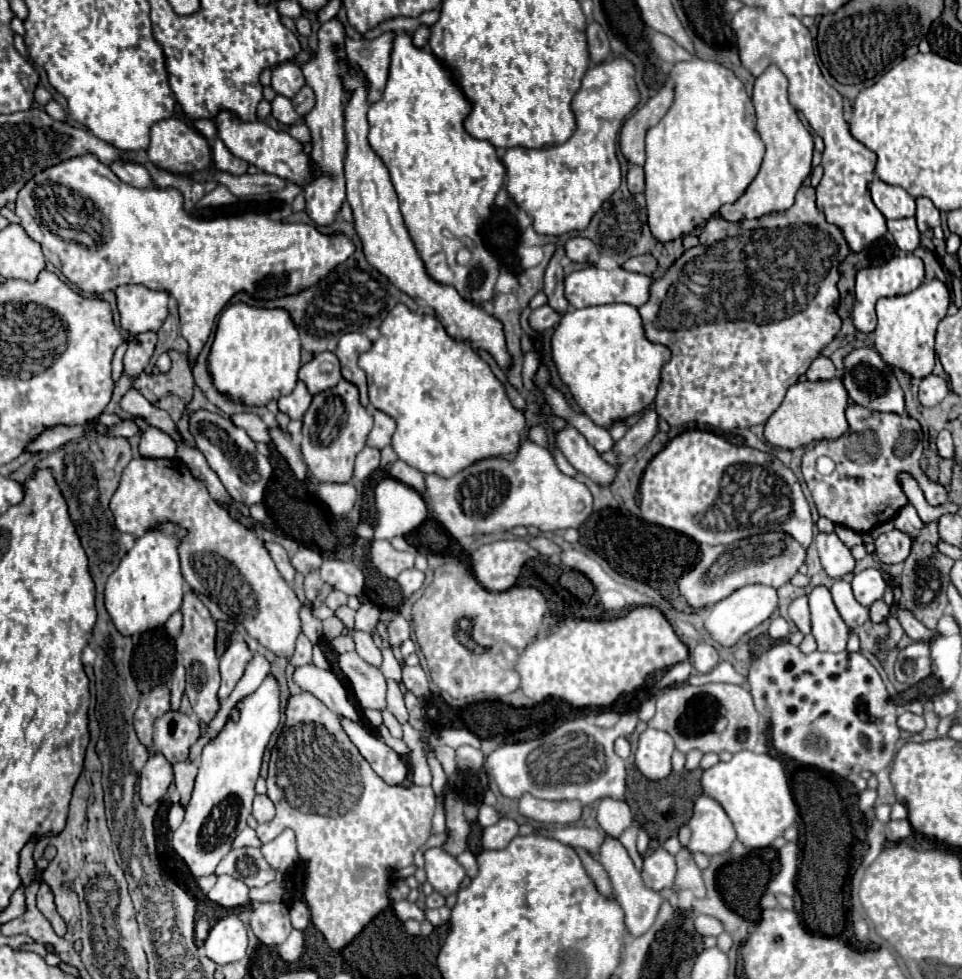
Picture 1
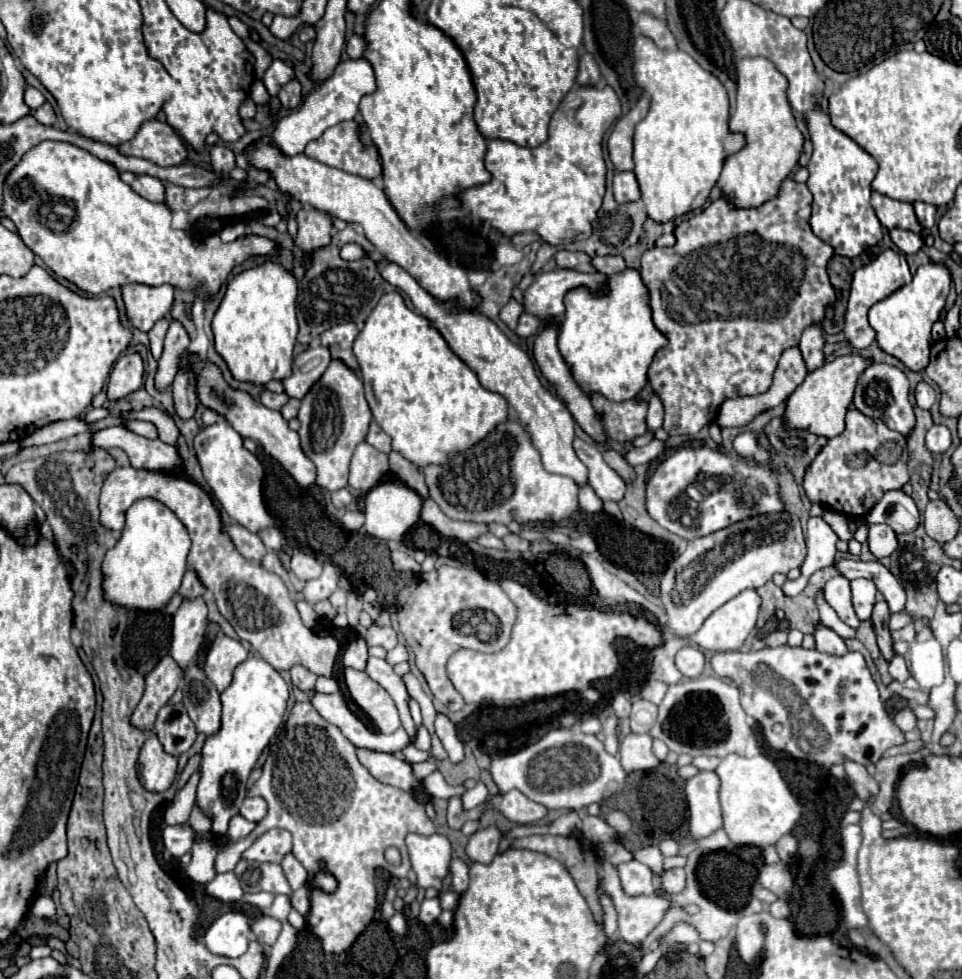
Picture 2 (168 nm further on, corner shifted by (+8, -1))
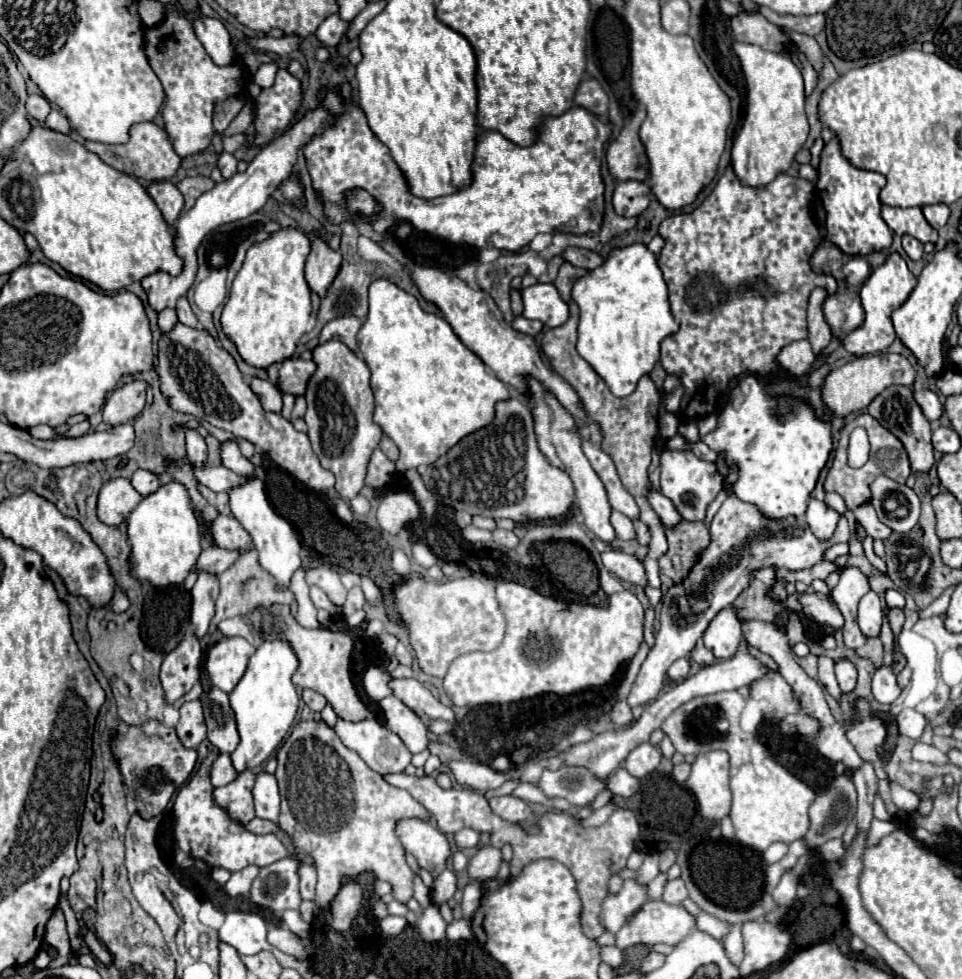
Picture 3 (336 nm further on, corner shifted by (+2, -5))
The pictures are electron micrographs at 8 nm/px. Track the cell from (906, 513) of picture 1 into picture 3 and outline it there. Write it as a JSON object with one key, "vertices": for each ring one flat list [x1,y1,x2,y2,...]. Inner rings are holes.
{"vertices":[[877,476,873,480,869,502,875,508,877,518,901,534,907,534,917,524,921,514,919,496,909,486,887,476]]}

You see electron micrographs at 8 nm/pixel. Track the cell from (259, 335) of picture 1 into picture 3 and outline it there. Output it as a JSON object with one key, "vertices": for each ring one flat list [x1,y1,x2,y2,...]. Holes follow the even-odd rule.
{"vertices":[[293,226,271,232,267,240,257,242,247,250,221,316,225,334,235,342,247,364,267,368,273,362,283,362,293,356,311,318,311,290,303,274,309,252,311,240]]}

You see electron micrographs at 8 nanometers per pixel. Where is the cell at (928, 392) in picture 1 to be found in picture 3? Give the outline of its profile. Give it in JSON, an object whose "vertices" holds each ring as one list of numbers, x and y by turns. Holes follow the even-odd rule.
{"vertices":[[919,390,913,394,915,394,915,400,921,406,923,414,927,416,927,420,939,420,939,416,943,414,943,406,941,406,937,394,931,390]]}

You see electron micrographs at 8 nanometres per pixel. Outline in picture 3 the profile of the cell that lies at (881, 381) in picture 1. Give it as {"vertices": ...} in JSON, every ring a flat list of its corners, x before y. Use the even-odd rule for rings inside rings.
{"vertices":[[889,386,885,388,883,394,879,394,871,404,869,404,869,414,873,418,879,420,881,426,885,426,889,432,893,432,901,444,905,446,907,454,909,454,909,464,911,470,915,474,927,474,933,464,933,444,931,444,931,428,929,428,929,420,923,416,919,404,913,398,913,390,909,386]]}

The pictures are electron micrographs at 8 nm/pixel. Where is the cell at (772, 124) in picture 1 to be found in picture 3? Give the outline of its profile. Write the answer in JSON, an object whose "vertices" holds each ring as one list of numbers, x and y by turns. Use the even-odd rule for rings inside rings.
{"vertices":[[735,42,733,48,741,60,741,68,743,68,743,74,747,80,747,114,745,114,745,122,733,142,731,162,733,162,735,174,739,176,739,180,743,184,765,186,777,174,789,170,795,154,801,150,801,146,805,144,805,138,809,134,809,124,807,124,807,116,805,116,803,76,801,76,801,70,793,64,793,60,785,54,767,52,761,46,753,46,753,44,745,44,745,42]]}

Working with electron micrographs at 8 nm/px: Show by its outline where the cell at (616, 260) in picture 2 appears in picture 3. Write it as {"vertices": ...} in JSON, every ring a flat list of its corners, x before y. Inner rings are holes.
{"vertices":[[565,248,561,256,563,256,563,260,567,260,579,268,585,268,585,270,593,270,599,264,603,264,603,258,599,254,585,250,585,248]]}

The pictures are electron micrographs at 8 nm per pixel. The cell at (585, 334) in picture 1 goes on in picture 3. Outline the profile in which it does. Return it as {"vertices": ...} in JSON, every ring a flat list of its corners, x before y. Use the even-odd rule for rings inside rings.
{"vertices":[[641,242,613,248,599,268,575,282,573,300,581,308,579,356,593,366,615,396,633,394,639,378,649,374,659,360,661,340,679,330,671,316,667,284,657,256]]}

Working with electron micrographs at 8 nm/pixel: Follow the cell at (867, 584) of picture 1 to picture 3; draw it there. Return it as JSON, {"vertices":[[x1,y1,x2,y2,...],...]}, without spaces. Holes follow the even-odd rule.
{"vertices":[[869,592,859,602,859,628,865,638,875,638,881,632,881,624,883,624,883,608,879,596,875,592]]}

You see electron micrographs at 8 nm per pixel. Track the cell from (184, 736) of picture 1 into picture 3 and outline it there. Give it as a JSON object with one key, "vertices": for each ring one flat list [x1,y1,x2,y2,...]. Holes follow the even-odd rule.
{"vertices":[[199,700,185,702,179,712,181,712,181,720,177,724,177,736,181,738,185,748,197,748,207,736,203,706]]}

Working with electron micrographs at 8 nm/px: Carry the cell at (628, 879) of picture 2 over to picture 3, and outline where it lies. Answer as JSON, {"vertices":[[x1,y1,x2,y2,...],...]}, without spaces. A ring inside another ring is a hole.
{"vertices":[[625,880,619,892,609,894,603,900,599,922,605,930,615,934,647,900,647,886,639,886,635,880]]}

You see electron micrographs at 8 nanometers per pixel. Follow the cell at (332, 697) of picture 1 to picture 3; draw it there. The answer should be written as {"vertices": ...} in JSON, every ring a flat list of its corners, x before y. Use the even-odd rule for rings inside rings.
{"vertices":[[339,718,335,732,347,748,355,750,379,774,403,772,411,764,411,752,403,740,377,720,345,722]]}

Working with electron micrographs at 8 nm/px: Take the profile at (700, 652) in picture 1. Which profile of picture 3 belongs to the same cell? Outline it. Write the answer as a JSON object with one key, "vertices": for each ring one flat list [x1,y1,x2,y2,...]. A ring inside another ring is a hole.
{"vertices":[[679,658,671,664,671,668,667,670,667,676,669,676,671,682,679,682,679,680,689,676,689,668,691,668,691,660,689,658]]}

